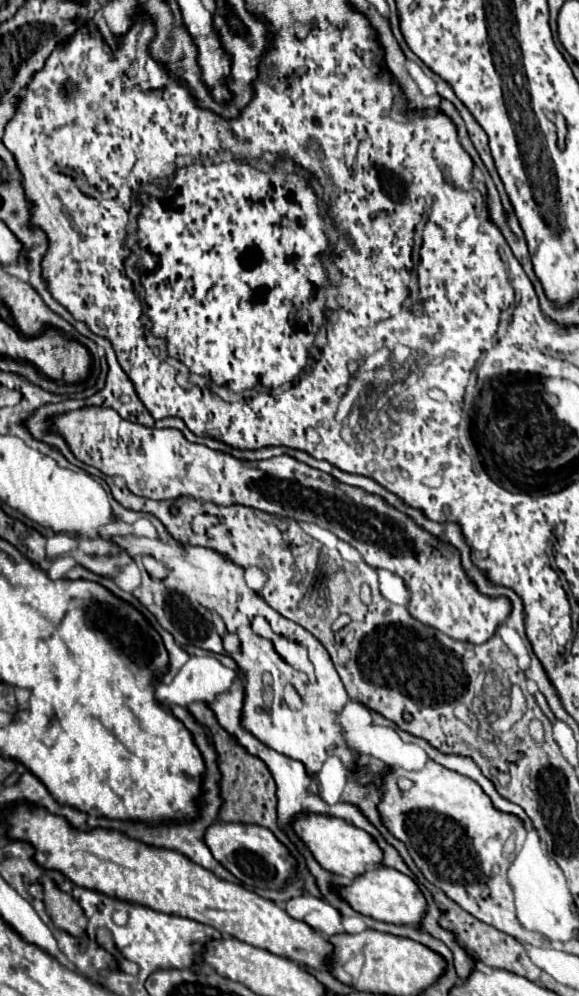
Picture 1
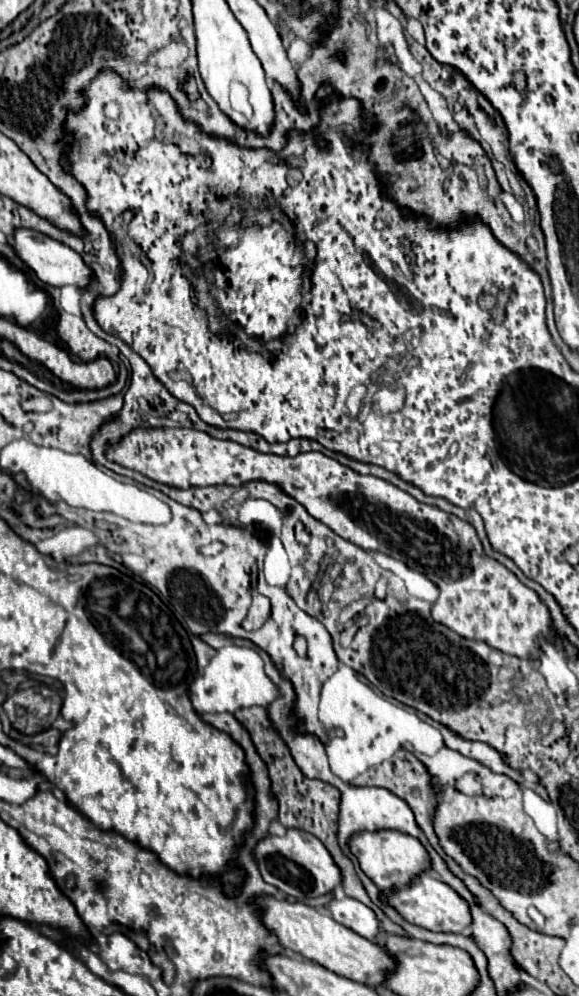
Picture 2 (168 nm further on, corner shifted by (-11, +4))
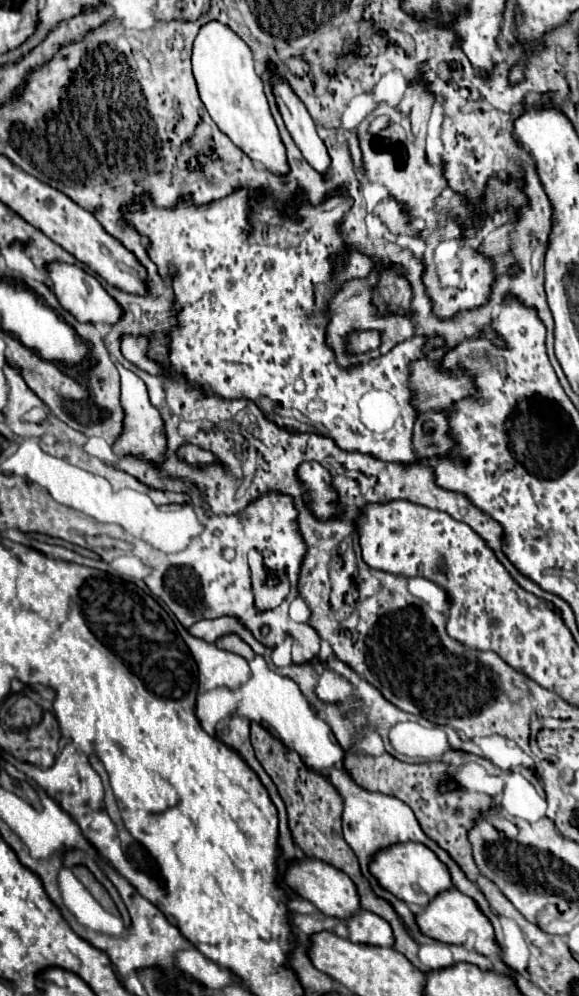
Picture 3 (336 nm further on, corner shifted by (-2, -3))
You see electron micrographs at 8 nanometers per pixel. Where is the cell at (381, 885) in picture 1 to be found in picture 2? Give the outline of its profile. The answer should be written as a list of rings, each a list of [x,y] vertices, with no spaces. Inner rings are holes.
[[[431,872],[421,874],[411,886],[407,886],[403,890],[391,890],[391,892],[383,892],[383,894],[385,894],[385,900],[393,908],[397,908],[397,912],[407,922],[417,924],[421,928],[427,928],[433,932],[461,932],[465,926],[471,924],[469,902]]]

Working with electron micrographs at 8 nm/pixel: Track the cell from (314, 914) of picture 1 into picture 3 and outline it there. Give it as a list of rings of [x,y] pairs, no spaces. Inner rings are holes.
[[[358,909],[354,915],[350,915],[346,921],[348,927],[348,937],[354,943],[364,943],[364,945],[380,945],[380,947],[392,947],[394,937],[390,925],[364,909]]]

